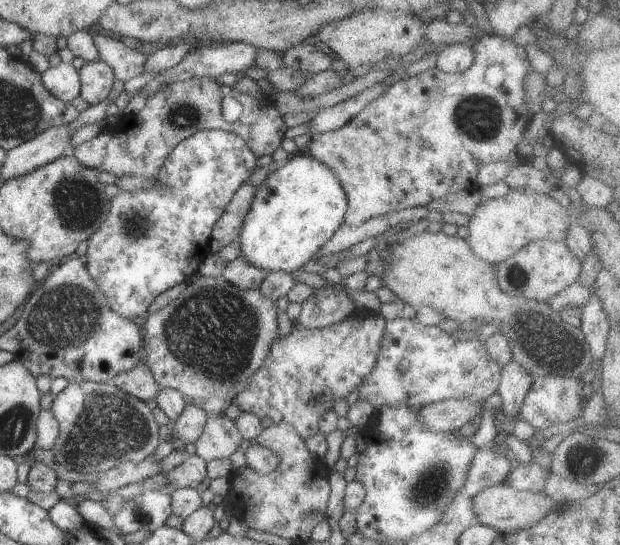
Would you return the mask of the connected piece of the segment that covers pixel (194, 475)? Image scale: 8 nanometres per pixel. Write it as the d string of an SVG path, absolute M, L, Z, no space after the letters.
M198 454L186 456L185 460L171 472L164 474L169 486L164 492L170 495L174 489L189 487L196 489L207 477L207 461Z

